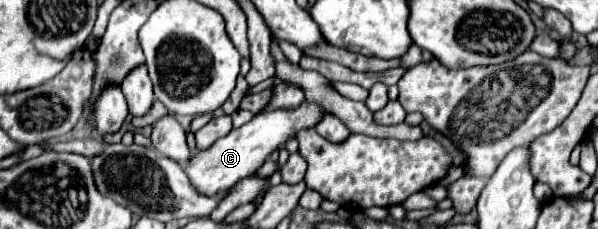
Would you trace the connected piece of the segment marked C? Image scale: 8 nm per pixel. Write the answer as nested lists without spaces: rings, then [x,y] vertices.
[[[303,102],[297,110],[275,110],[275,112],[257,114],[253,116],[253,120],[249,120],[241,128],[233,128],[227,136],[219,138],[211,148],[191,156],[183,170],[187,172],[191,186],[199,194],[217,196],[219,192],[229,190],[243,176],[249,176],[255,170],[259,170],[275,148],[281,148],[299,130],[313,128],[321,120],[321,116],[323,116],[323,108],[311,102]]]

